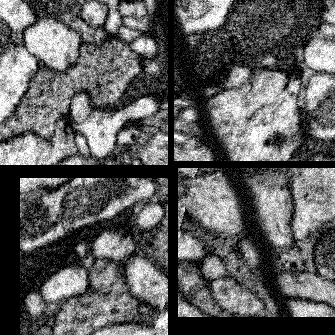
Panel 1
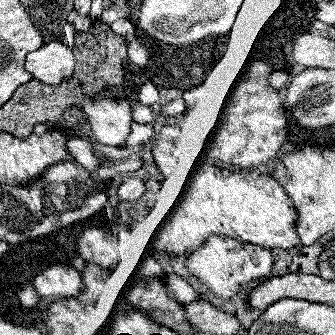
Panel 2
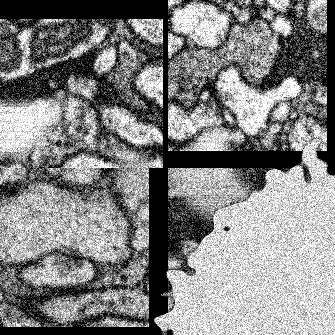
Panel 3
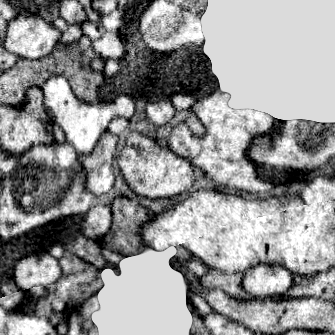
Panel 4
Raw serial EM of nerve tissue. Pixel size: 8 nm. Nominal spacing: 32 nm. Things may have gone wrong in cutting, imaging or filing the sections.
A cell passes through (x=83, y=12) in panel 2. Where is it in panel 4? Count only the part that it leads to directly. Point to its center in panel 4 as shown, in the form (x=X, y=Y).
(x=70, y=10)

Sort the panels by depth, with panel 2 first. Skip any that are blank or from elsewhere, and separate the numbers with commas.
2, 1, 3, 4

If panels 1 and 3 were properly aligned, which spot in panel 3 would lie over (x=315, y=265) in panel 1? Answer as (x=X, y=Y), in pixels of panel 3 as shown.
(x=144, y=282)

